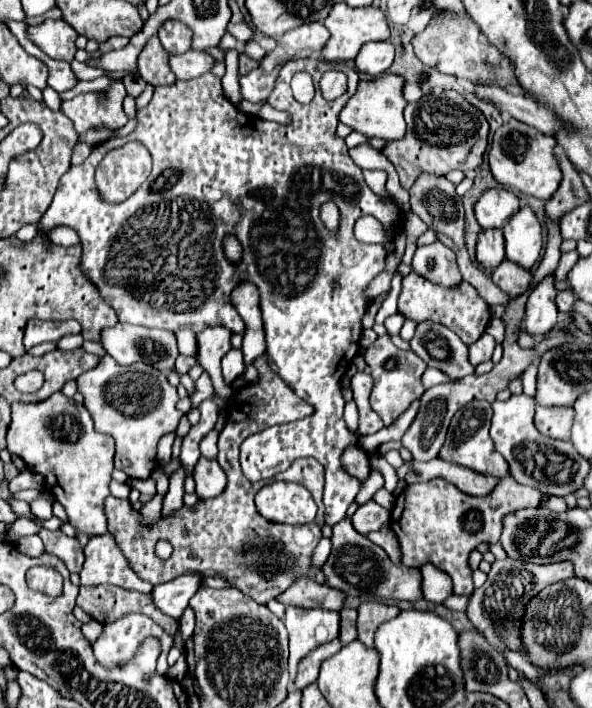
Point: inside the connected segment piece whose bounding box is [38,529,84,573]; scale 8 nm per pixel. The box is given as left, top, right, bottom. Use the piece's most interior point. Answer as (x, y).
(69, 550)

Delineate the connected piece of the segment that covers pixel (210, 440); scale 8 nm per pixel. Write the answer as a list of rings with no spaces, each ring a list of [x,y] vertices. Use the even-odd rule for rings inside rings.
[[[216,431],[208,433],[208,435],[202,439],[202,443],[200,443],[200,451],[202,451],[202,457],[206,457],[206,459],[216,459],[216,455],[218,455],[218,447],[216,447],[216,441],[218,441],[218,433],[216,433]]]

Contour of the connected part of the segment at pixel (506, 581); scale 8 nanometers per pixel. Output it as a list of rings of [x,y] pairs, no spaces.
[[[514,559],[494,561],[488,573],[488,581],[470,595],[470,601],[466,607],[468,621],[488,639],[488,643],[492,643],[492,647],[500,651],[512,649],[512,651],[524,653],[524,643],[520,641],[520,627],[522,627],[522,617],[524,617],[528,599],[538,595],[544,587],[570,579],[572,575],[574,575],[572,563],[534,565],[534,563],[524,563]]]

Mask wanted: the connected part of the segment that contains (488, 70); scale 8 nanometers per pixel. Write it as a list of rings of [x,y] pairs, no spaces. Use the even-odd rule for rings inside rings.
[[[438,9],[438,13],[434,13],[426,29],[412,37],[412,45],[414,45],[416,57],[422,63],[438,69],[440,73],[454,75],[470,83],[518,87],[518,79],[514,75],[514,63],[508,61],[496,47],[490,47],[488,43],[482,41],[482,31],[472,21],[470,15],[454,15],[450,11]]]

